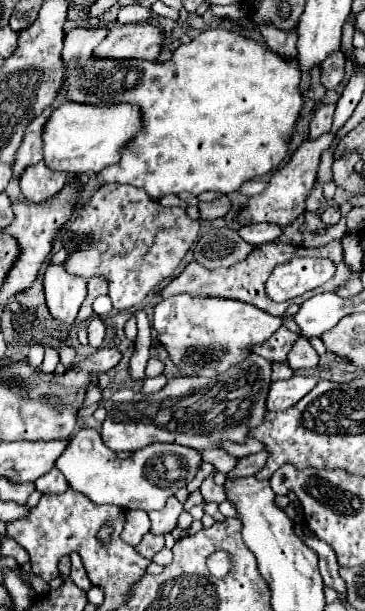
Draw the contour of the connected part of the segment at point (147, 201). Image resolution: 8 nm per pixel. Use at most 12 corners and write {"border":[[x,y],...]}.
{"border":[[105,184],[61,230],[67,272],[139,306],[199,220]]}

